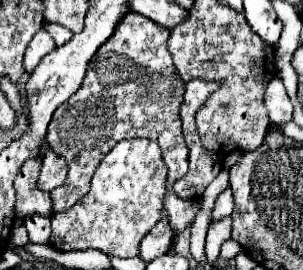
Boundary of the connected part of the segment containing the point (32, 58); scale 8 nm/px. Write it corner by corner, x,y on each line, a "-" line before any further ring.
40,29
36,33
36,37
30,41
28,45
28,51
26,51
26,57
24,57
24,67
28,73
32,73
36,69
36,65
42,61
44,55
48,55
52,49
56,47
54,39
48,35
48,31

